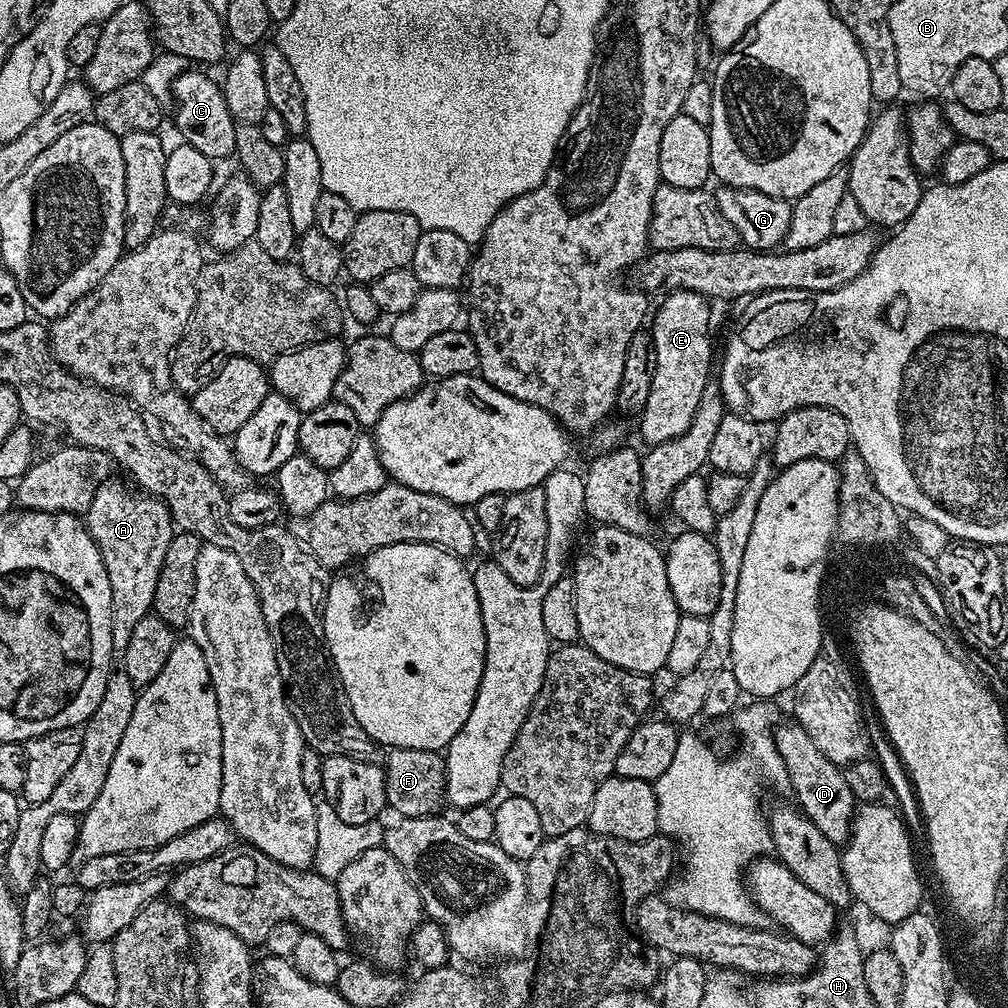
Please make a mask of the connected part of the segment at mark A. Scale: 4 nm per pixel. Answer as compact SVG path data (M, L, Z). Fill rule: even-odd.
M116 478L105 480L94 494L86 513L88 533L94 538L106 566L106 578L110 578L112 591L112 659L123 662L126 646L134 626L152 612L154 586L158 586L158 574L162 570L162 558L166 558L166 546L174 535L172 515L157 496L143 491L131 492Z

